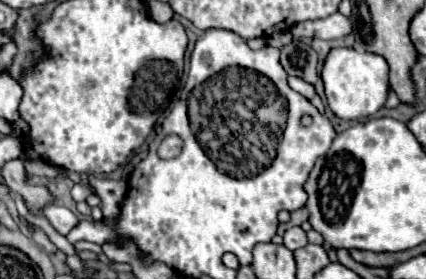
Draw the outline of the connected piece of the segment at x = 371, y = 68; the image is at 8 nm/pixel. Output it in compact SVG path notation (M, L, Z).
M332 48L322 66L322 82L330 110L344 120L366 118L384 106L388 96L388 64L382 56L372 52L358 52L354 48Z

